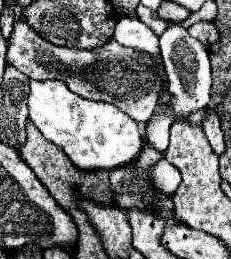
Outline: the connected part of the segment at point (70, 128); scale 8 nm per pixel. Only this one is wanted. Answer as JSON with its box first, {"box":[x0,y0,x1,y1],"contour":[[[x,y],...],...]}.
{"box":[28,80,142,170],"contour":[[[30,80],[28,108],[32,124],[44,138],[60,146],[78,170],[112,170],[116,166],[130,164],[140,154],[142,136],[136,120],[116,106],[74,94],[60,80]]]}

